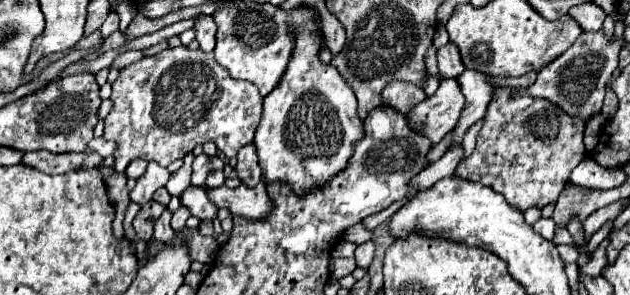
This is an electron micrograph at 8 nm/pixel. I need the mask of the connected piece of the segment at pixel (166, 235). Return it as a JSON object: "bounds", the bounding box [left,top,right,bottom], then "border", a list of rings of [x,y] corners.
{"bounds":[153,209,173,241],"border":[[[165,209],[163,211],[163,215],[157,219],[157,223],[155,223],[155,233],[153,233],[153,237],[157,239],[157,241],[169,241],[171,237],[173,237],[173,229],[171,229],[171,211],[169,209]]]}

